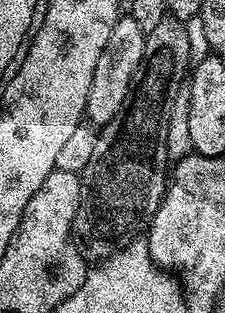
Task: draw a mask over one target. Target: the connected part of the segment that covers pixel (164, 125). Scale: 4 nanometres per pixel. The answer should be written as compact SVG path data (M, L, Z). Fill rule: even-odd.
M167 18L159 22L156 30L146 33L144 58L140 58L140 66L136 74L132 74L132 86L128 90L126 104L120 110L120 114L112 118L112 122L101 125L96 150L92 150L92 158L88 166L84 166L84 170L80 173L82 193L80 206L76 210L74 219L73 235L87 257L95 256L95 261L101 262L107 260L113 252L127 248L133 240L143 235L144 229L154 219L154 212L162 205L168 183L166 143L168 142L170 106L176 85L182 86L187 83L191 68L188 34L183 21Z

